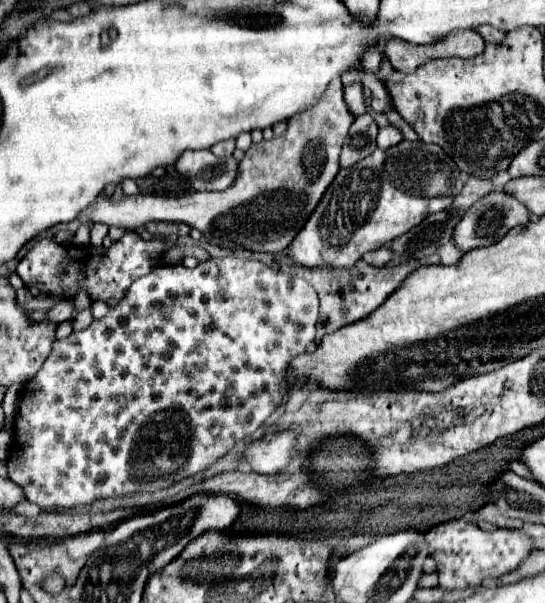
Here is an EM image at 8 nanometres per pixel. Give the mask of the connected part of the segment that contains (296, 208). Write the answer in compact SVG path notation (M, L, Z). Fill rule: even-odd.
M334 78L316 108L292 116L288 120L288 130L282 136L252 144L244 152L238 176L228 190L191 191L183 196L138 194L124 196L120 202L114 202L108 196L98 196L88 208L90 220L108 226L124 226L126 230L136 230L148 222L184 222L190 228L200 230L206 242L220 248L248 248L252 252L278 254L286 250L302 230L324 190L338 174L338 156L354 118L356 116L344 102L340 78Z

